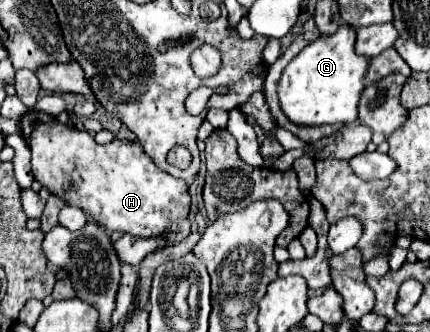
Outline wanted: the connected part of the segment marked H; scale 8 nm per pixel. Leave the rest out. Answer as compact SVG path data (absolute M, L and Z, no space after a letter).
M28 112L22 118L22 132L32 148L32 172L34 178L46 186L50 192L56 192L68 200L70 206L78 206L86 212L86 216L92 218L98 226L110 232L126 232L138 238L164 238L164 246L176 244L184 240L190 234L190 192L188 184L180 178L170 176L166 170L160 170L148 158L138 142L130 140L114 140L110 144L96 144L92 134L86 130L76 130L66 124L60 124L56 118L50 114L42 112Z

